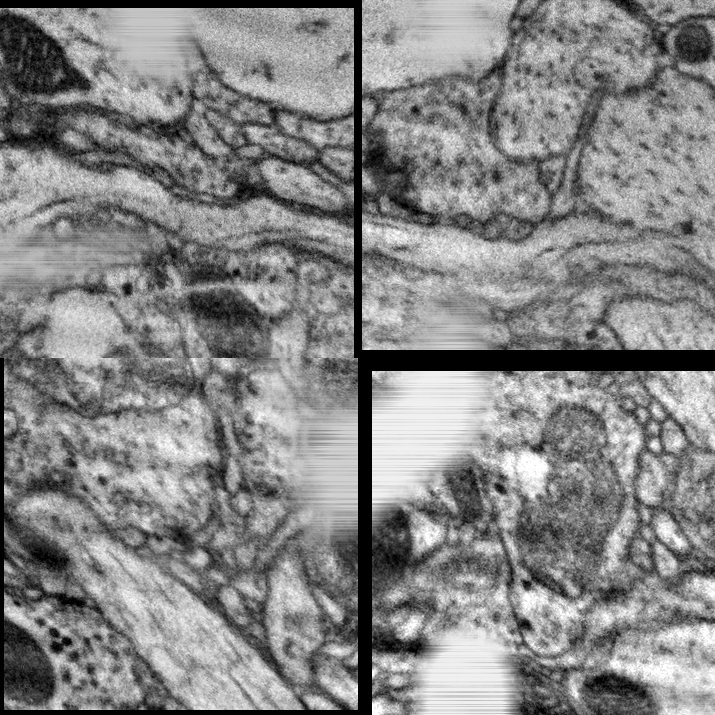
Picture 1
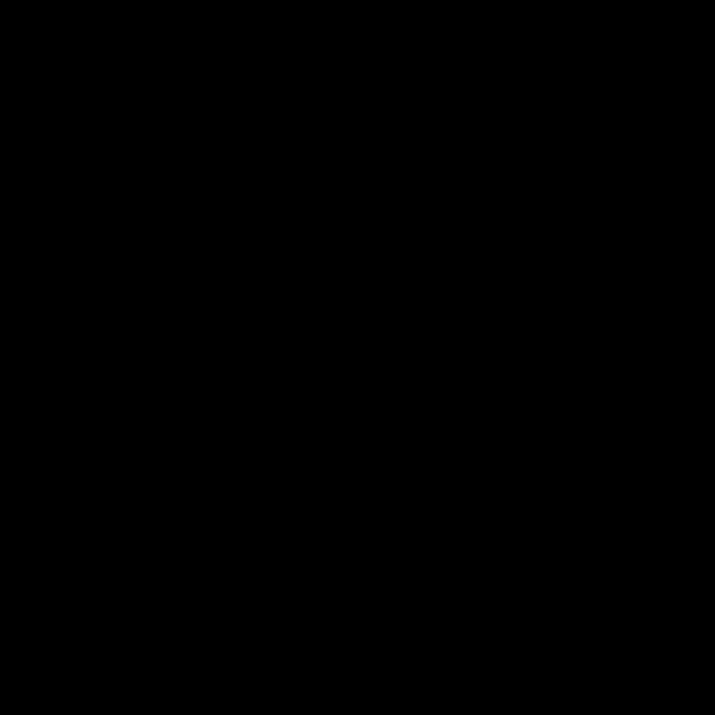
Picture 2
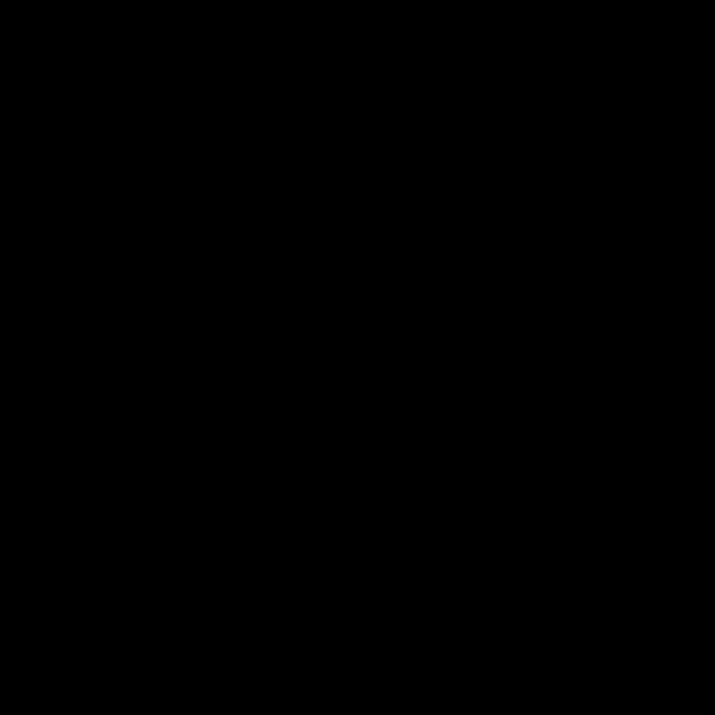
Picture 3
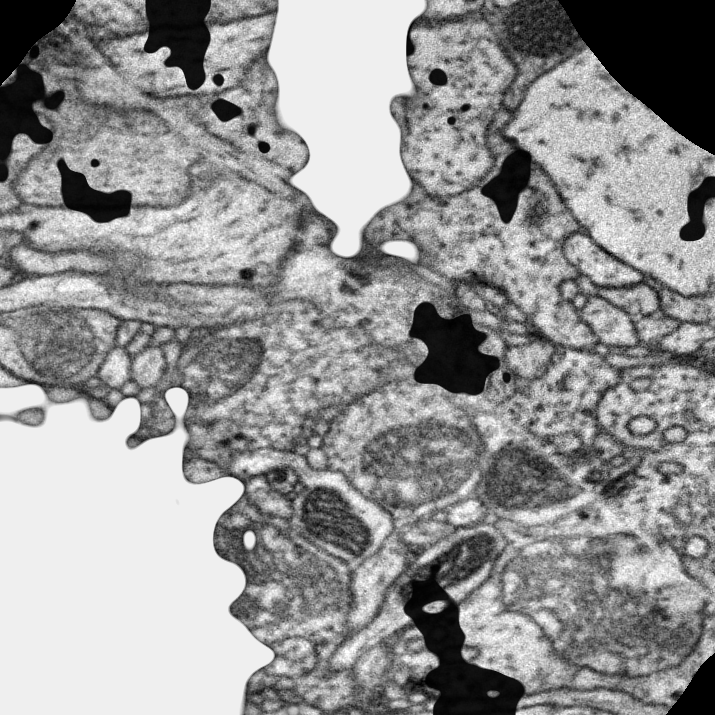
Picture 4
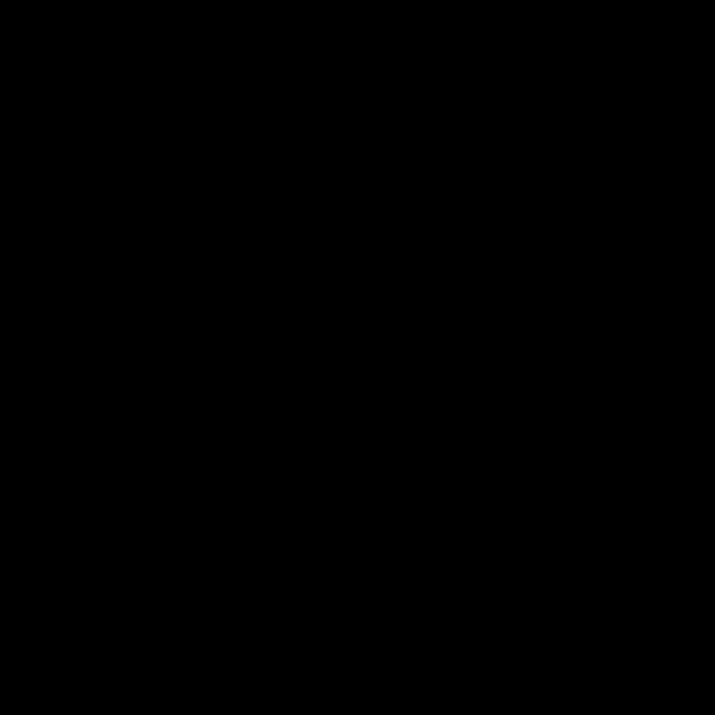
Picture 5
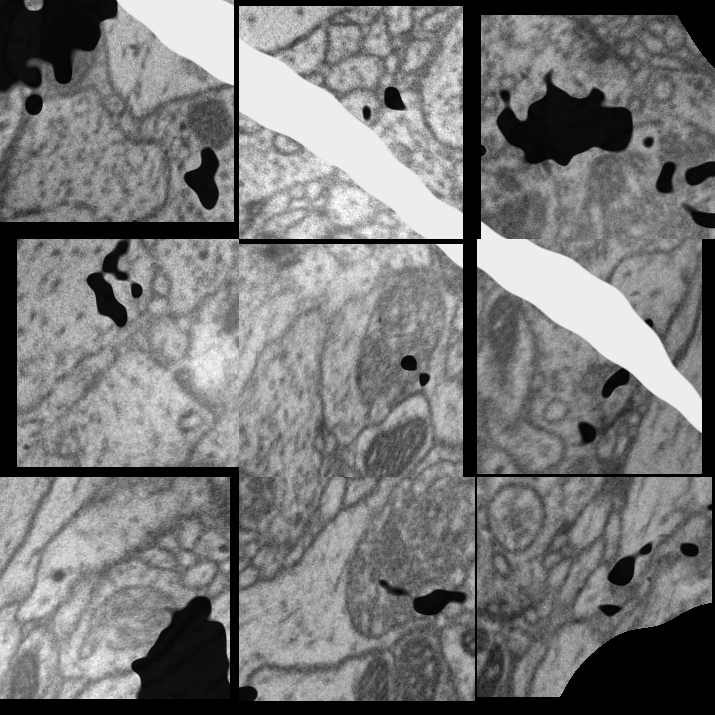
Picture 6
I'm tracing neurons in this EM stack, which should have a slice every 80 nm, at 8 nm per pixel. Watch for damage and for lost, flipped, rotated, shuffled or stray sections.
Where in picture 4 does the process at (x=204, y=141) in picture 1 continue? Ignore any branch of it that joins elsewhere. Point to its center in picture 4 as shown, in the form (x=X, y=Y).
(x=688, y=337)

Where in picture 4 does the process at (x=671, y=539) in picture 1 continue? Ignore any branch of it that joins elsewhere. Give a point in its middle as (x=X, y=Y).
(x=113, y=371)

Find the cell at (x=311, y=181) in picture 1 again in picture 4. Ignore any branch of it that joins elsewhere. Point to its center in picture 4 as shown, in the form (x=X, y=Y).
(x=613, y=325)

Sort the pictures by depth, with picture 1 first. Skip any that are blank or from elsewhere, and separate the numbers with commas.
1, 4, 6

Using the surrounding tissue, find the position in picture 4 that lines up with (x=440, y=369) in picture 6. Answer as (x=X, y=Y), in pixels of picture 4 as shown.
(x=417, y=524)

